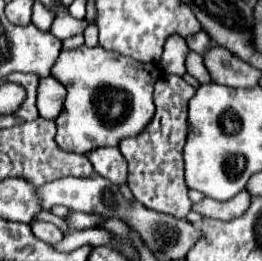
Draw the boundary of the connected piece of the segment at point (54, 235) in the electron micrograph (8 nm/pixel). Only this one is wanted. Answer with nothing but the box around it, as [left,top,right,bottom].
[32,222,64,244]

